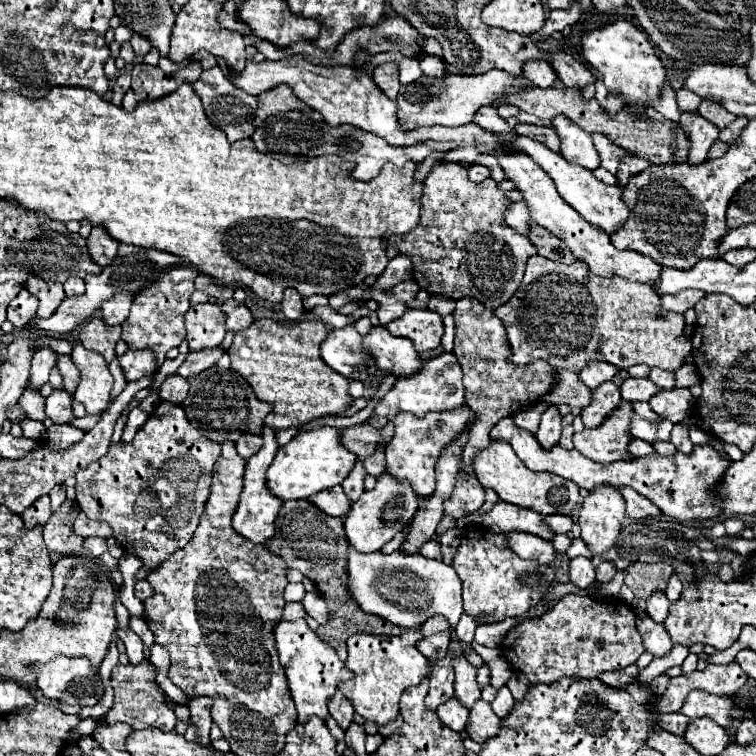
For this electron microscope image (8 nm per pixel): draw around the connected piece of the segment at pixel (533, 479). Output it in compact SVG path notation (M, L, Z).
M493 440L485 450L477 452L475 462L473 462L473 470L475 470L475 476L481 482L481 486L495 490L503 502L537 510L543 516L547 516L547 514L571 514L573 508L577 506L577 502L581 500L577 484L573 484L571 480L553 476L549 472L531 472L517 458L513 448L501 440Z

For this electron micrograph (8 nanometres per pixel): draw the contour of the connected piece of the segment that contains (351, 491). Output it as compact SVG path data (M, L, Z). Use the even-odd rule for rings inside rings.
M357 462L353 472L349 474L349 478L343 480L343 490L345 490L345 496L349 498L349 502L355 502L361 494L363 494L363 478L365 478L365 470L363 470L363 464Z

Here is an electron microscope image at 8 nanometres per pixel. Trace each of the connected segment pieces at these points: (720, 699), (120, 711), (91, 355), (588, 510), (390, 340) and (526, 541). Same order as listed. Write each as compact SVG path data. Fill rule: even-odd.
M693 690L681 708L681 714L687 718L711 718L721 728L729 728L733 722L733 708L735 708L735 694L733 696L715 696L703 690Z
M143 660L141 664L133 666L133 664L117 664L111 670L111 686L115 692L115 702L113 708L105 714L107 724L115 724L115 722L125 722L131 728L159 728L163 732L171 732L177 724L175 712L169 704L165 704L167 696L161 690L161 686L155 680L157 670L153 664L149 664L149 660Z
M75 344L71 360L81 374L73 398L81 402L89 414L101 414L109 406L109 392L113 388L113 376L107 362L101 354L83 348L83 344Z
M599 486L583 500L577 524L593 556L609 550L625 522L625 500L613 486Z
M375 326L371 334L363 338L363 348L369 350L383 372L393 374L395 378L411 378L413 374L421 372L423 362L413 342L391 336L383 326Z
M513 532L513 534L507 534L507 542L509 542L509 548L521 558L533 558L533 560L539 560L541 564L549 564L555 558L553 544L533 534Z

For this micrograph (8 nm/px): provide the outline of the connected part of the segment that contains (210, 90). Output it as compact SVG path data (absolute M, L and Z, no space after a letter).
M213 66L213 68L205 70L201 74L201 78L193 84L193 90L201 98L209 122L213 126L217 126L219 130L223 130L227 134L229 142L237 142L237 140L249 138L253 134L253 130L255 130L253 128L253 118L255 118L255 112L257 112L257 98L251 96L251 94L245 94L239 88L235 88L229 82L229 78L221 72L219 66Z

